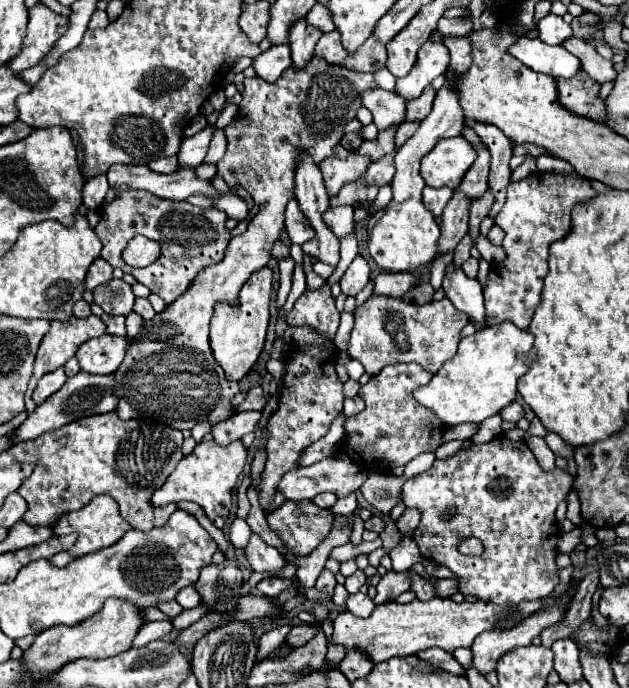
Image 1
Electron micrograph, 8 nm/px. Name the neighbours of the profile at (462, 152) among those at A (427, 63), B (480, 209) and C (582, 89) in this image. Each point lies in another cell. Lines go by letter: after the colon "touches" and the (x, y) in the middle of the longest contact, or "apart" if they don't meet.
A: apart
B: apart
C: apart

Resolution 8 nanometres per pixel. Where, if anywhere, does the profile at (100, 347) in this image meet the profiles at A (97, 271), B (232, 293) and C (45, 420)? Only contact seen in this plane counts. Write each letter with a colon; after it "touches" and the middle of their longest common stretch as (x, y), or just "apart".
A: apart
B: touches (123, 357)
C: touches (95, 373)

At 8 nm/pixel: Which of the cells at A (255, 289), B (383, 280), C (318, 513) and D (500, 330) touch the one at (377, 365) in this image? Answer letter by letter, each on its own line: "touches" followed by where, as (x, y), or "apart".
A: apart
B: touches (387, 295)
C: apart
D: touches (451, 357)

